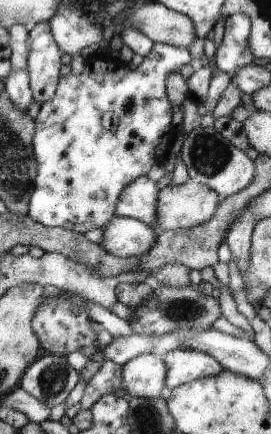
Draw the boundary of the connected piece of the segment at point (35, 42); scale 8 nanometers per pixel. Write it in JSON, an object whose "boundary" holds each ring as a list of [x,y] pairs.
{"boundary":[[[46,21],[39,22],[29,32],[29,55],[27,58],[27,73],[29,85],[38,104],[48,102],[54,95],[59,81],[62,61],[50,25]]]}

